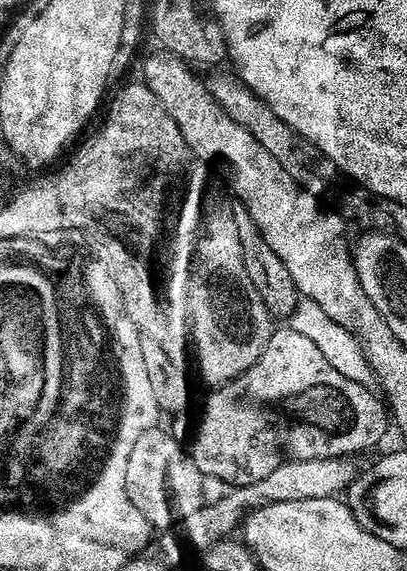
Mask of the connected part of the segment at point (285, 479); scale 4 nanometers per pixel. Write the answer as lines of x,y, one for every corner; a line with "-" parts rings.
350,457
285,461
276,467
276,471
264,475
264,479
256,479
256,483
227,488
222,498
216,502
206,501
180,522
181,528
186,528
186,541
197,551
204,551
216,542
225,541
237,534
246,516
268,503
288,503
292,499
324,499
345,494
356,476
352,462

